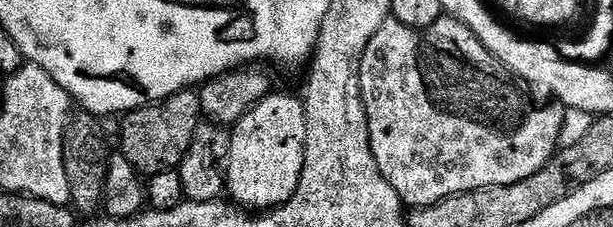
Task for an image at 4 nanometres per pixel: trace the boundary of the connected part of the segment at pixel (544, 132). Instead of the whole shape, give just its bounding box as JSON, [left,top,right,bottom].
[361,18,565,209]

